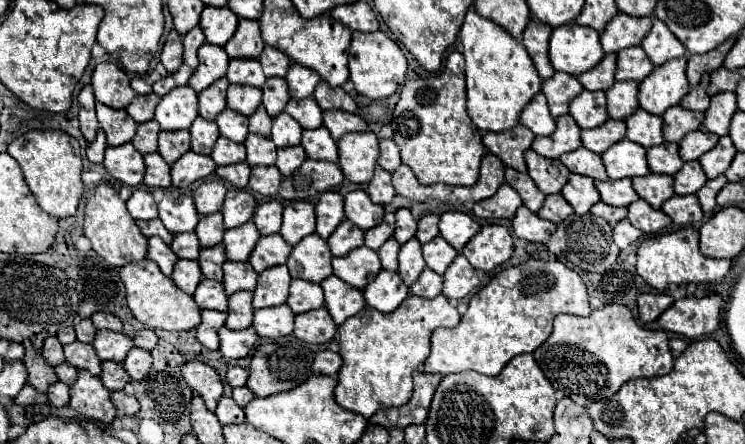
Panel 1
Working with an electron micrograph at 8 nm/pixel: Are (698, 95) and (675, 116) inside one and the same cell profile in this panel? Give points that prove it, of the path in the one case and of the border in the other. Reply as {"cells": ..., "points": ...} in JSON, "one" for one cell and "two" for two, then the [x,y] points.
{"cells":"two","points":[[680,104],[681,107],[685,107],[685,109],[690,109],[691,111],[705,112]]}

